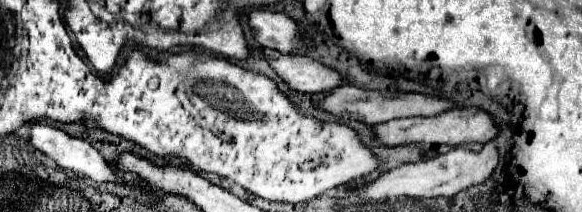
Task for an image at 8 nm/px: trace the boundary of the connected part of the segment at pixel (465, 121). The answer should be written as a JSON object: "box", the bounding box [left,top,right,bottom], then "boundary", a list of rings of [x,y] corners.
{"box":[373,107,499,147],"boundary":[[[463,107],[451,109],[447,113],[435,117],[409,117],[409,119],[393,119],[389,123],[375,125],[373,131],[377,133],[379,141],[387,147],[403,145],[403,143],[421,143],[421,145],[449,145],[457,147],[461,143],[487,143],[499,135],[499,125],[495,125],[493,117],[479,109],[479,107]]]}

